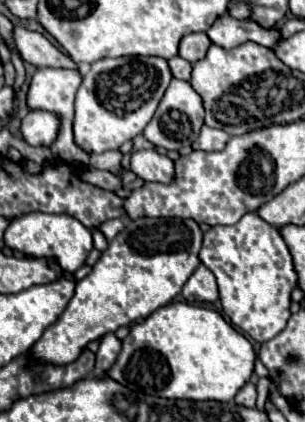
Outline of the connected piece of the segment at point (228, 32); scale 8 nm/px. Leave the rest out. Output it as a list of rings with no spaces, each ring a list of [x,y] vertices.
[[[219,16],[213,26],[207,30],[207,36],[211,38],[213,44],[221,48],[235,48],[243,42],[257,42],[261,46],[271,48],[279,40],[277,30],[265,30],[255,22],[249,20],[235,20],[231,16]]]

